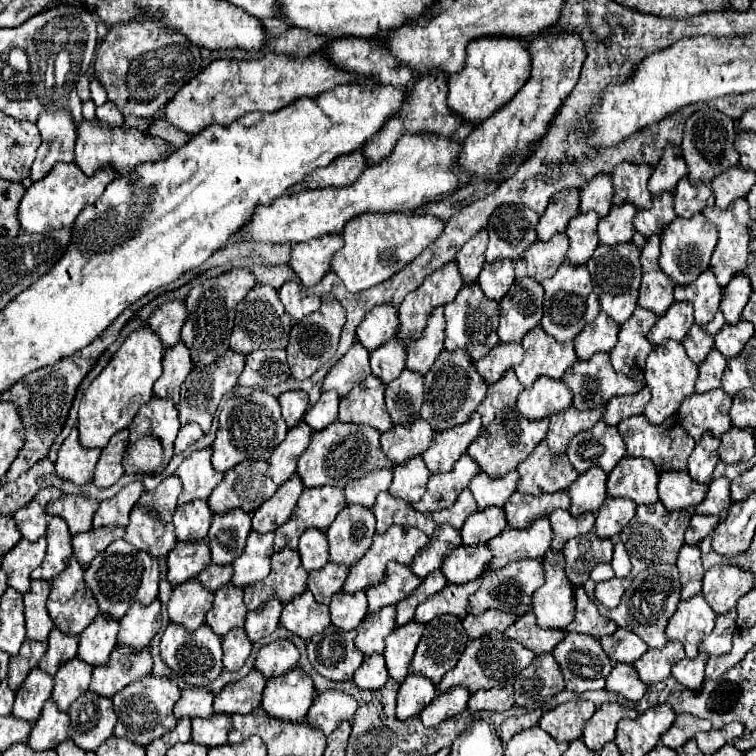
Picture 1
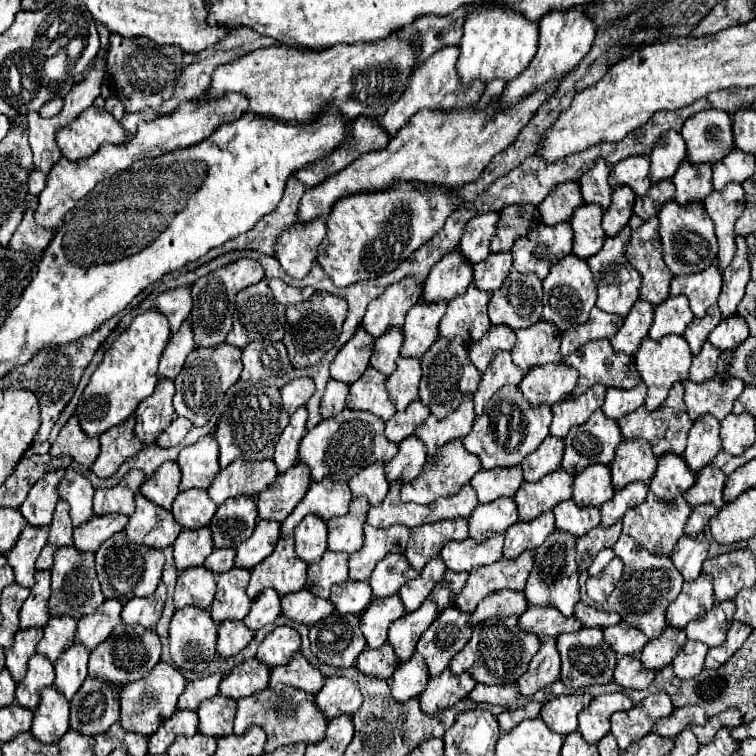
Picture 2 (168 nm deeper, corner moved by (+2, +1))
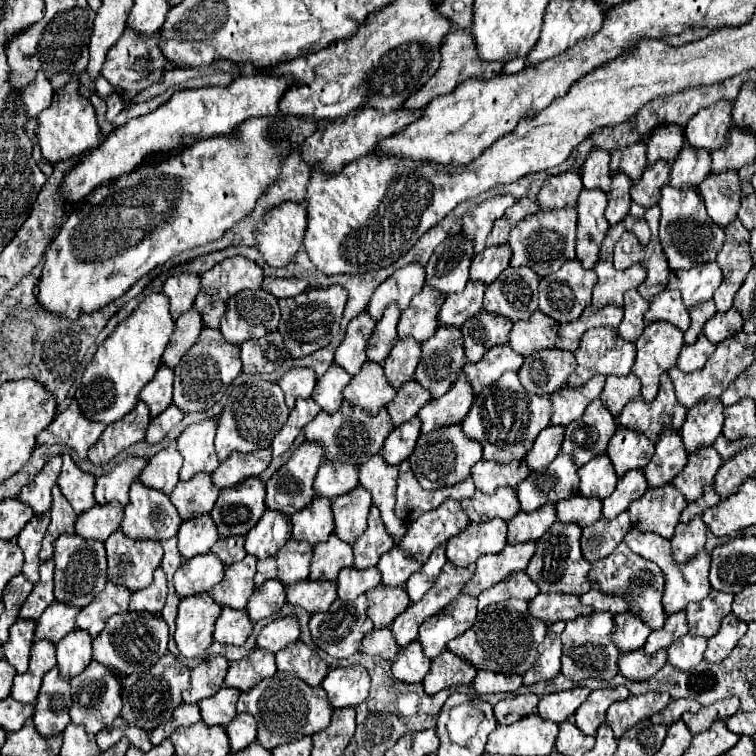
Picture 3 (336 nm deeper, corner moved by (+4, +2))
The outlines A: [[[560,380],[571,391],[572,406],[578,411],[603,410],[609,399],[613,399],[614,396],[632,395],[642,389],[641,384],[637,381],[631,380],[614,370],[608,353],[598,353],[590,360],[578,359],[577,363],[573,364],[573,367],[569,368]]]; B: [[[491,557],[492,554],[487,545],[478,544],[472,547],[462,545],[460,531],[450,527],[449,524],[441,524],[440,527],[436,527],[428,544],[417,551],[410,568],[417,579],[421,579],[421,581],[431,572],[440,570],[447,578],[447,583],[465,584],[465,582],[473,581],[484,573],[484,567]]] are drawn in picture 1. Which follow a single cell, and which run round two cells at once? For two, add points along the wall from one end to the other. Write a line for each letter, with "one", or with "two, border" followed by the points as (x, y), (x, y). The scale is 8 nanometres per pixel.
A: one
B: two, border (461, 545), (459, 544), (455, 547), (444, 558), (440, 569)

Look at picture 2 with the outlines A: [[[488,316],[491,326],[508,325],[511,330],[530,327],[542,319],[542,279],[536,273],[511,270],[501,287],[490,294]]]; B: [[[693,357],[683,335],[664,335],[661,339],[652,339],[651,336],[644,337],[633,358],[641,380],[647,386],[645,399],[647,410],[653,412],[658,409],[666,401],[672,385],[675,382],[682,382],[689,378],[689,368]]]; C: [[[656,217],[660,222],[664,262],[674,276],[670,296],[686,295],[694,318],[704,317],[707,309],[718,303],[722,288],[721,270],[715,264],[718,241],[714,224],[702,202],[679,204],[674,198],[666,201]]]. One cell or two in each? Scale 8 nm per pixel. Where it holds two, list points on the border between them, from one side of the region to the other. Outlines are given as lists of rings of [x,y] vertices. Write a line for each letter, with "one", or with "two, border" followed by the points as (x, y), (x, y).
A: one
B: one
C: two, border (714, 263), (703, 270), (674, 276)

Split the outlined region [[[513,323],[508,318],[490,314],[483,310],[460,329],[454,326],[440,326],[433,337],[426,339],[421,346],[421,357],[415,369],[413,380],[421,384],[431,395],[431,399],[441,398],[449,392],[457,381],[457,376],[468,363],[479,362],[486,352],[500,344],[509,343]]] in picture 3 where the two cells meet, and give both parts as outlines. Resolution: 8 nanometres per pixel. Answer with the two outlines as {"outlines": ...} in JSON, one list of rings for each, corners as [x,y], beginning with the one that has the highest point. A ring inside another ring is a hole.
{"outlines":[[[[485,310],[477,314],[477,316],[474,316],[474,318],[469,318],[469,321],[465,322],[465,325],[460,328],[463,333],[466,361],[468,363],[479,362],[493,346],[509,343],[513,323],[508,318],[490,314]]],[[[440,326],[433,337],[426,339],[421,345],[421,357],[415,369],[413,380],[421,384],[431,395],[431,399],[441,398],[449,392],[457,381],[457,376],[463,367],[468,365],[465,357],[463,333],[454,326]]]]}

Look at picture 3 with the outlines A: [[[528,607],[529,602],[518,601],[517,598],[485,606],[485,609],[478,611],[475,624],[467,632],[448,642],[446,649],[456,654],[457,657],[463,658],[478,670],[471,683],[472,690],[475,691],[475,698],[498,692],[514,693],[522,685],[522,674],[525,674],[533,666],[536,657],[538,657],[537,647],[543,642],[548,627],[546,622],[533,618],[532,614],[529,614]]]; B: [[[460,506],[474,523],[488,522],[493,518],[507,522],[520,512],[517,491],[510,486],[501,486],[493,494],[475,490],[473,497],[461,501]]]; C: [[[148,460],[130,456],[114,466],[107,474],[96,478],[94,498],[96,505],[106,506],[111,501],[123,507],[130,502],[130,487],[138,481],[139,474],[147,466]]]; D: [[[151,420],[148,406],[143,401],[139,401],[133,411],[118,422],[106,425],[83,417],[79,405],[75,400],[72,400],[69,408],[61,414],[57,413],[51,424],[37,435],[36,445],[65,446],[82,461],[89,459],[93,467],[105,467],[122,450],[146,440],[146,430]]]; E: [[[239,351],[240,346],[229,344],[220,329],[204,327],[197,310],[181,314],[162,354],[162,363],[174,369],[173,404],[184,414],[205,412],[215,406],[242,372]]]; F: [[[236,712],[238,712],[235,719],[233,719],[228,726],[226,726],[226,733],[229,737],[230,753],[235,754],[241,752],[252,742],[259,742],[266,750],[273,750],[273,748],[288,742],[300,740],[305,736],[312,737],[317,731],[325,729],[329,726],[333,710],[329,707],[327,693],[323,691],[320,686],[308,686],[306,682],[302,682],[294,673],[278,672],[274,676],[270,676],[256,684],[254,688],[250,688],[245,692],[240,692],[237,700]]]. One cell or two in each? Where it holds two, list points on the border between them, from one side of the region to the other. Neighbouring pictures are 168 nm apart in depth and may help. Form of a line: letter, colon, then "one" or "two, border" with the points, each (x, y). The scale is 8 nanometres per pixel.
A: two, border (478, 670), (487, 669), (495, 673), (519, 673), (521, 675)
B: one
C: one
D: two, border (106, 425), (98, 439), (87, 450), (88, 458)
E: two, border (204, 327), (192, 345), (180, 358), (174, 369)
F: two, border (238, 713), (248, 713), (256, 721), (256, 740)

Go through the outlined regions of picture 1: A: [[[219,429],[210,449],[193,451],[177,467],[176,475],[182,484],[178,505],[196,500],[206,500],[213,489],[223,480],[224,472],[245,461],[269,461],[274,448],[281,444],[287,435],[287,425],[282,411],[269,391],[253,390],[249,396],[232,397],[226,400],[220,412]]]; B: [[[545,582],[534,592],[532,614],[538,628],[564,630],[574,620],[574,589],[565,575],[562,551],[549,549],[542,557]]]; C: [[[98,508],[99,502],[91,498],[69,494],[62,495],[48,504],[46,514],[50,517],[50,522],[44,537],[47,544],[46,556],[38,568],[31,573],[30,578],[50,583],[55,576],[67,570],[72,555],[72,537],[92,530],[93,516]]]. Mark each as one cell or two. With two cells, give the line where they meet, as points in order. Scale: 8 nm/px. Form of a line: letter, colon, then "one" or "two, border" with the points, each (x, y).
A: two, border (211, 449), (211, 464), (217, 471), (223, 473)
B: one
C: two, border (50, 517), (55, 515), (60, 517), (65, 522), (71, 537)

